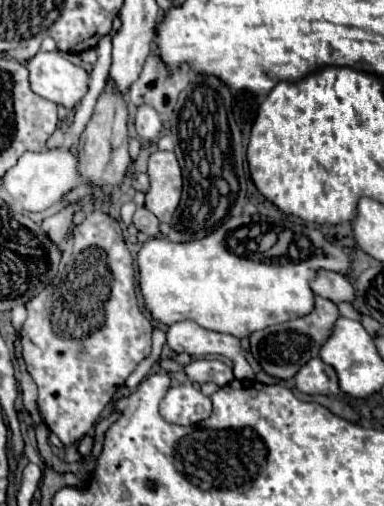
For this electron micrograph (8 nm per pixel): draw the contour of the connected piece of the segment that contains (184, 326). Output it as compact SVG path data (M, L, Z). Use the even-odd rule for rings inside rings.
M183 320L167 328L167 346L171 352L181 354L187 352L195 358L201 358L205 354L223 354L233 360L233 374L237 380L253 380L255 372L247 364L241 342L235 336L219 334L201 328L193 320Z

